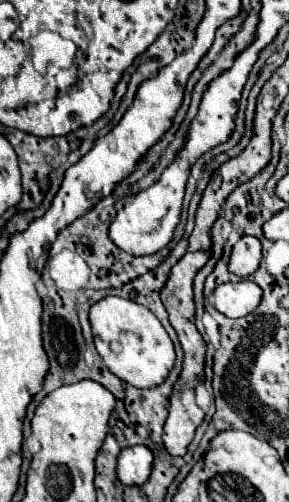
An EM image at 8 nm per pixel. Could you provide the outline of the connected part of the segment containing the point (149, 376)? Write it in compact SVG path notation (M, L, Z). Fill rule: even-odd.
M105 297L91 307L89 321L93 327L95 347L107 369L121 381L137 387L151 389L161 385L175 365L175 349L159 319L143 305L123 297Z

